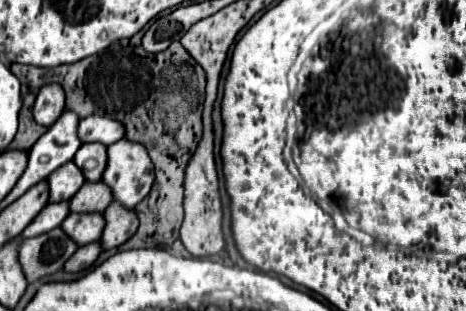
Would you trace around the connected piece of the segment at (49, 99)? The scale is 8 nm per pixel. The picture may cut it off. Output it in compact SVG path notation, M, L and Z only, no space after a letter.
M47 84L37 94L37 100L33 104L33 118L41 126L51 126L61 116L63 106L65 106L65 94L61 86Z

